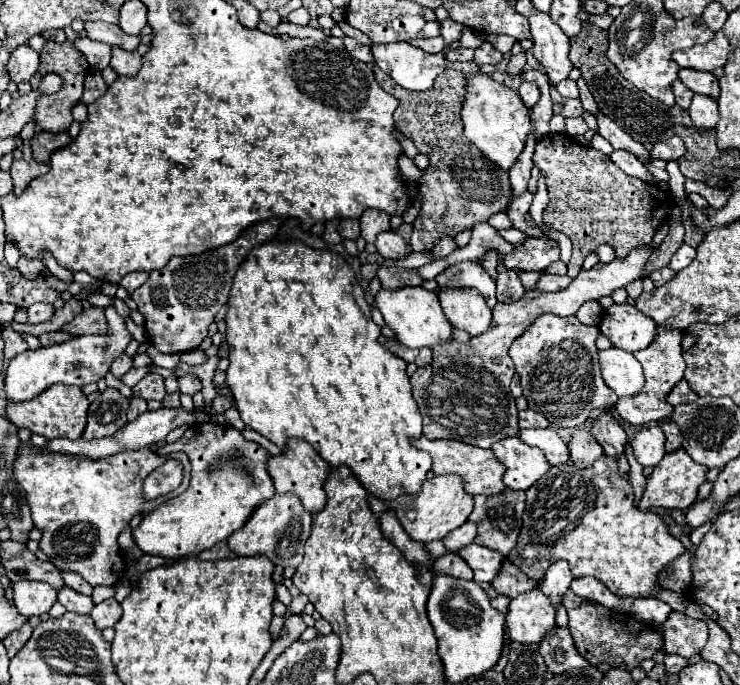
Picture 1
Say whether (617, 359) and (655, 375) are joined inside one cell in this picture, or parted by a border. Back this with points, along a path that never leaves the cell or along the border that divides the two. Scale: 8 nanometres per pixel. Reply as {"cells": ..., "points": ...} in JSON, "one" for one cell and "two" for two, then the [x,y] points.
{"cells":"two","points":[[619,399],[639,394],[645,384],[642,365],[636,360],[633,353]]}

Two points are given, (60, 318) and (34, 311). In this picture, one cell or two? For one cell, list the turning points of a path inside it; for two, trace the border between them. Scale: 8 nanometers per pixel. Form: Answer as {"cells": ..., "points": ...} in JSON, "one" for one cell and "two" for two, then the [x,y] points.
{"cells":"two","points":[[29,323],[39,324],[40,322],[46,322],[46,320],[50,320],[50,318],[53,318],[55,310]]}

